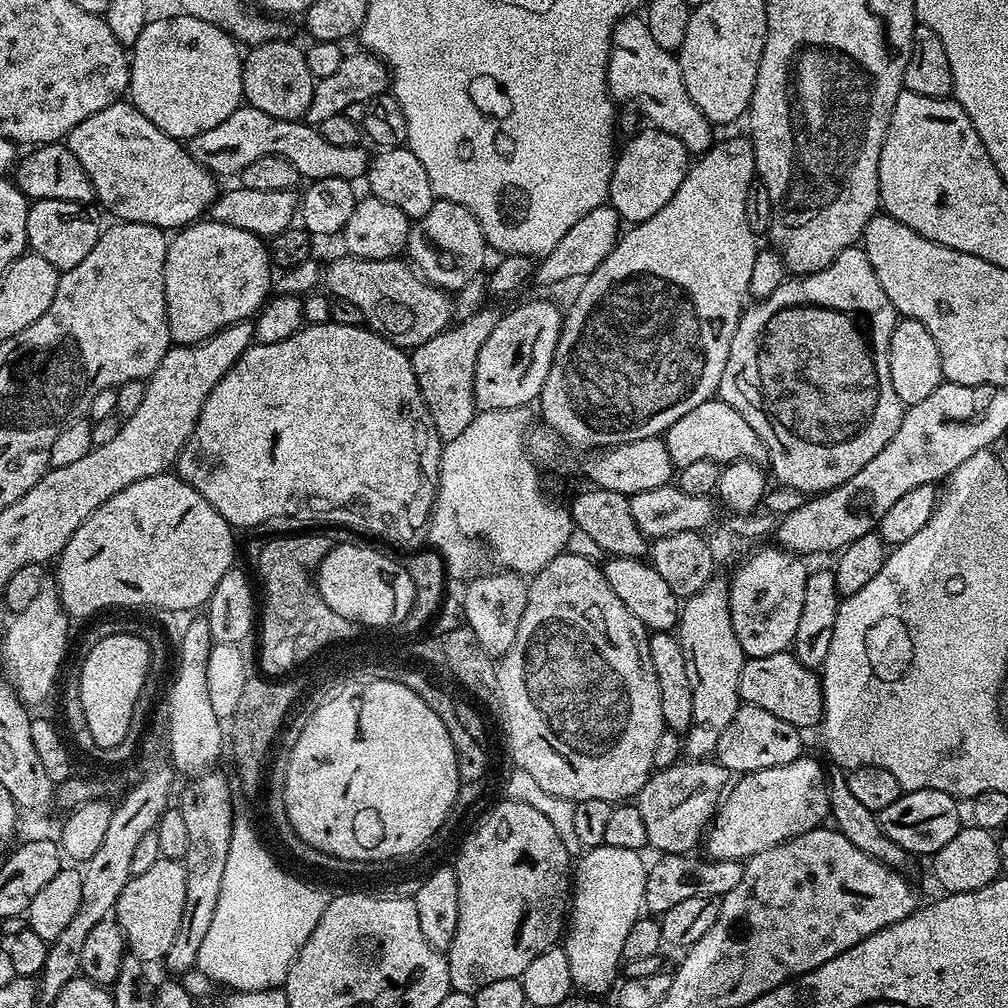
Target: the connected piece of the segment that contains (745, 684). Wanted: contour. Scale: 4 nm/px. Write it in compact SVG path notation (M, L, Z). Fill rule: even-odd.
M791 651L779 652L766 658L745 659L740 675L740 699L744 704L756 704L762 710L770 710L778 718L790 722L795 728L807 730L821 723L824 718L824 690L822 680L813 669L802 666Z

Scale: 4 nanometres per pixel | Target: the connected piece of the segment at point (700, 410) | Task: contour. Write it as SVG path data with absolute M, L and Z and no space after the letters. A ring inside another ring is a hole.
M719 398L702 402L702 406L694 406L690 414L682 414L682 418L678 418L678 422L674 422L663 433L662 439L666 450L670 450L670 458L677 469L699 460L712 460L723 466L735 460L760 462L766 456L764 443L758 438L758 434L754 434L750 422L746 422L746 418L742 418L742 414L734 410L734 406Z

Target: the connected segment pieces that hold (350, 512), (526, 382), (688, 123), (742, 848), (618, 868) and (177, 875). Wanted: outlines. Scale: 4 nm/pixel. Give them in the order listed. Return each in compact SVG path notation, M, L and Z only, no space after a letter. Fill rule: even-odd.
M333 322L309 324L282 342L253 343L238 357L234 367L218 382L218 386L210 390L196 426L195 437L188 439L181 450L180 458L174 465L175 471L185 484L198 490L198 494L202 494L202 498L206 498L206 502L210 502L210 506L214 506L214 510L218 510L218 514L222 514L222 518L226 518L237 529L256 528L267 520L288 515L296 520L332 520L407 550L419 549L423 545L420 543L425 543L432 506L436 503L436 490L440 487L442 441L434 426L434 418L422 398L418 378L414 378L411 355L371 328Z
M532 300L529 304L518 305L513 312L505 311L501 315L498 326L494 326L490 338L486 338L486 346L482 346L482 350L478 352L474 398L481 413L523 408L539 397L542 386L546 386L546 374L550 374L550 362L554 362L554 350L558 346L561 323L561 309L556 309L548 300Z
M640 14L622 16L612 29L612 53L608 59L608 92L613 101L621 105L633 104L647 123L666 134L674 134L690 154L703 154L714 143L714 125L705 118L702 110L694 106L682 82L679 59L668 52L650 34L647 19ZM621 100L621 101L620 101Z
M801 754L786 766L758 770L737 780L740 781L737 784L735 781L721 799L706 829L707 855L711 859L747 861L754 854L762 854L762 850L770 850L811 828L821 827L829 819L826 772L808 754Z
M603 843L599 848L587 849L579 857L580 865L577 868L575 865L570 923L562 947L570 961L573 985L589 997L603 997L603 992L611 993L617 983L616 971L622 968L626 934L630 934L630 926L641 919L644 908L648 868L642 857L640 852Z
M158 859L146 874L138 874L129 880L116 903L114 919L124 931L131 955L133 952L140 960L163 961L179 932L184 901L186 874L181 861Z

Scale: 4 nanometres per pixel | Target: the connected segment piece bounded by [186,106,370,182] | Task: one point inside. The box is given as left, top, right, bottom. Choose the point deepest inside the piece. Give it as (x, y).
(247, 135)

